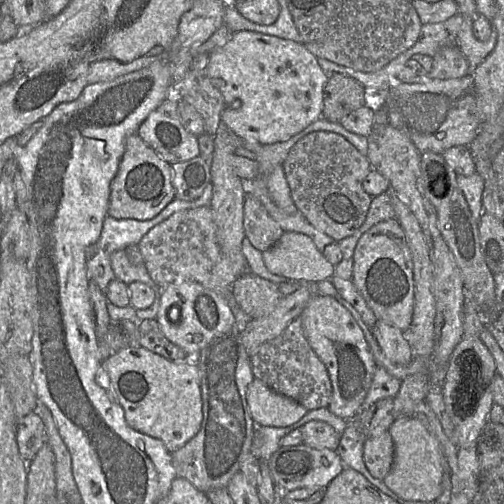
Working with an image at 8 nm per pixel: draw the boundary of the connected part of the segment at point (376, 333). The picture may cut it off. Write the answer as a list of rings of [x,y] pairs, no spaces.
[[[376,321],[369,329],[391,362],[407,364],[411,361],[411,349],[401,330],[382,321]]]

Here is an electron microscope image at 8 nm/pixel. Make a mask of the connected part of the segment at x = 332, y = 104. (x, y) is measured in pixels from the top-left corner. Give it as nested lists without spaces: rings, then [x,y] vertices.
[[[334,73],[324,86],[322,117],[334,123],[370,103],[370,94],[356,79]]]

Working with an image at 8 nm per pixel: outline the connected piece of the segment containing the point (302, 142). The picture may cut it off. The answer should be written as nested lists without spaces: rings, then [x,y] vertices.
[[[315,131],[301,138],[289,151],[283,168],[297,209],[317,230],[338,242],[363,224],[372,197],[362,188],[371,163],[343,136]]]

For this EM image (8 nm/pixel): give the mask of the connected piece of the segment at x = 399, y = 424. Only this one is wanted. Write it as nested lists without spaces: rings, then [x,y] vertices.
[[[413,416],[397,418],[389,432],[394,442],[391,470],[382,480],[397,496],[410,501],[434,501],[445,491],[445,458],[438,441]]]

